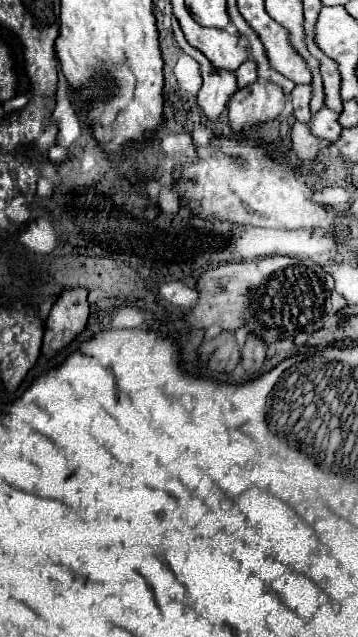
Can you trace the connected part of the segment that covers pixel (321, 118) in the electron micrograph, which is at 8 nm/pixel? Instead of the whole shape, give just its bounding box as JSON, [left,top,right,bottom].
[310,108,342,142]

